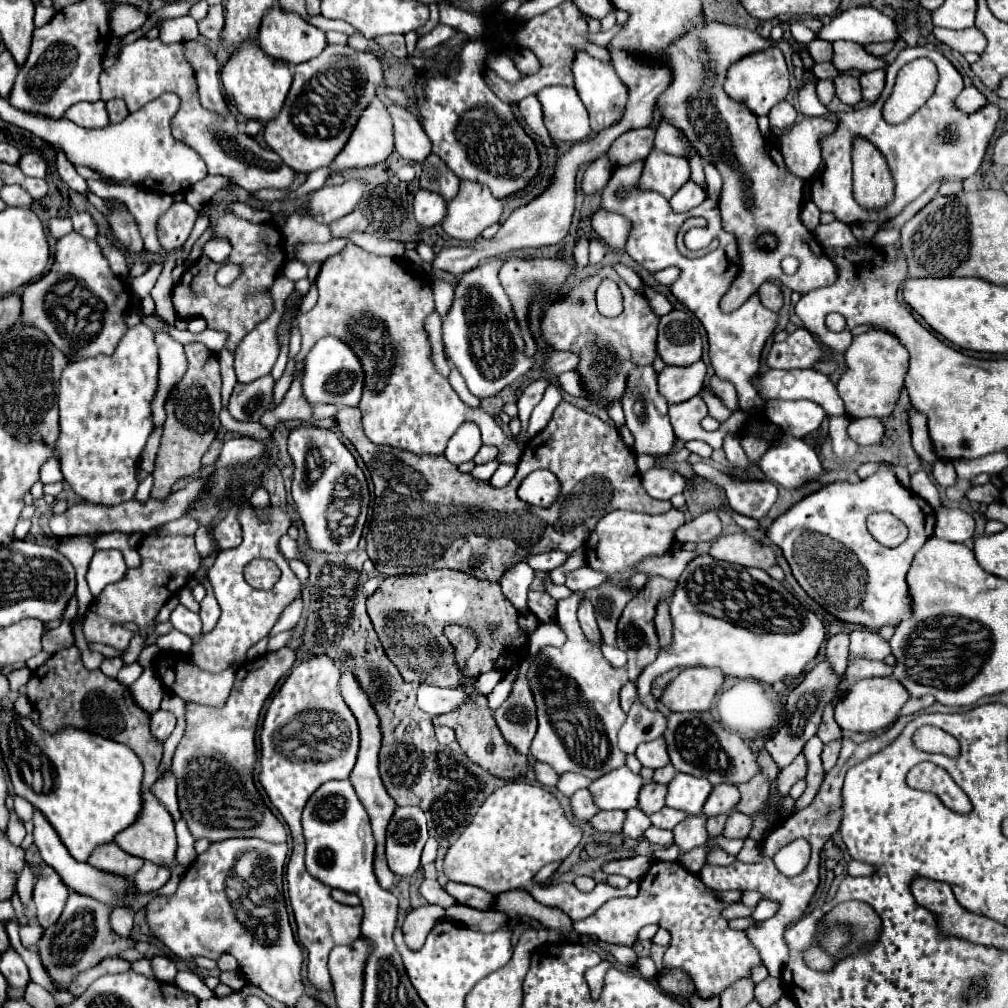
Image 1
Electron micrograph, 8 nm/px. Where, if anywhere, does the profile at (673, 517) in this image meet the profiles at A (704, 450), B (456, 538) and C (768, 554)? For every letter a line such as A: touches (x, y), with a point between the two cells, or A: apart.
A: apart
B: touches (624, 509)
C: apart

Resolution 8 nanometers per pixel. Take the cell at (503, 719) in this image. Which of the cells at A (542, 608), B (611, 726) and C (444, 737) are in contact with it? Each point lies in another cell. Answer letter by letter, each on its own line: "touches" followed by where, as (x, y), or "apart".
A: apart
B: touches (535, 705)
C: apart

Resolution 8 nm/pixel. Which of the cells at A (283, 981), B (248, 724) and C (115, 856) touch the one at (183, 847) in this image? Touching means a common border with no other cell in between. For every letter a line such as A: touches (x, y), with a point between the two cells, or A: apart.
A: touches (193, 862)
B: touches (188, 827)
C: apart

